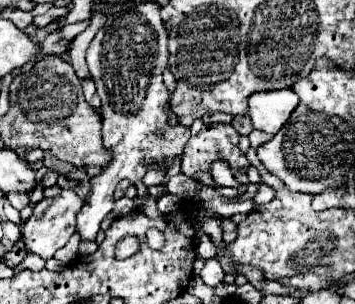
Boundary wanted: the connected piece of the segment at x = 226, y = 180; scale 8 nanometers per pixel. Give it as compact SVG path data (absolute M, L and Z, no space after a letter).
M219 160L219 162L213 164L211 174L213 174L213 178L215 178L215 182L217 182L219 186L235 186L235 188L239 186L239 182L233 178L229 166L227 166L223 160Z

